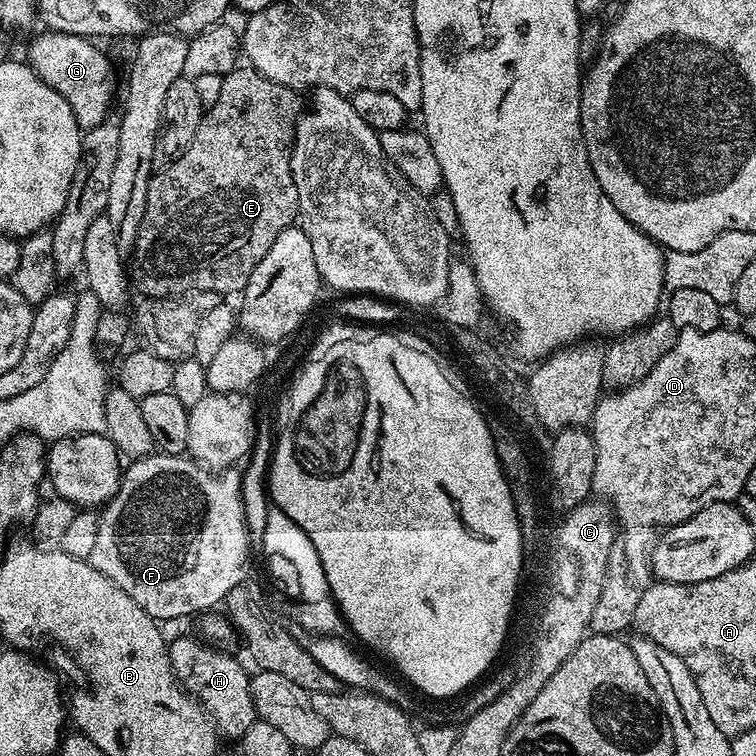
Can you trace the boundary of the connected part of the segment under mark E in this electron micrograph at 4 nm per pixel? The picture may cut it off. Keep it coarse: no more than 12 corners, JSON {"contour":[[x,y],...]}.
{"contour":[[224,73],[148,182],[141,297],[243,293],[297,219],[296,122]]}

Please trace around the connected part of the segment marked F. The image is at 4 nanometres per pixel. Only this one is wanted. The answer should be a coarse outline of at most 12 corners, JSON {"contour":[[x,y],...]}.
{"contour":[[123,469],[94,563],[153,620],[249,579],[241,473]]}

